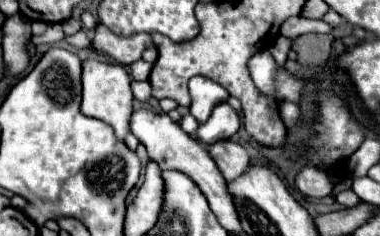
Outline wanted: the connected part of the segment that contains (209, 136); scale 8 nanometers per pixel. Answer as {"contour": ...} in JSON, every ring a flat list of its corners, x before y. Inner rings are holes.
{"contour":[[219,103,209,121,199,125,197,129,197,137,201,143,205,145,211,145,215,141,221,141,221,139,229,139,233,133,237,133,241,121,239,121,239,113,235,113,235,109,229,105,229,103]]}

